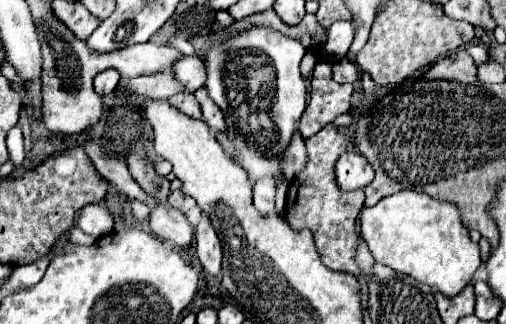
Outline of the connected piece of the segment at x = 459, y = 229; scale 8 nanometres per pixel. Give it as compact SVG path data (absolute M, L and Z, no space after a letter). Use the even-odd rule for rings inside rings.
M402 190L402 192L396 192L392 196L382 198L376 206L362 208L360 228L362 228L362 236L368 242L376 262L386 264L386 266L394 268L396 272L406 274L414 280L420 280L422 284L432 286L434 290L442 292L448 298L462 292L472 282L474 272L482 264L478 244L470 240L468 230L460 224L460 214L456 212L456 206L452 206L448 202L432 200L430 196L424 196L420 192Z

